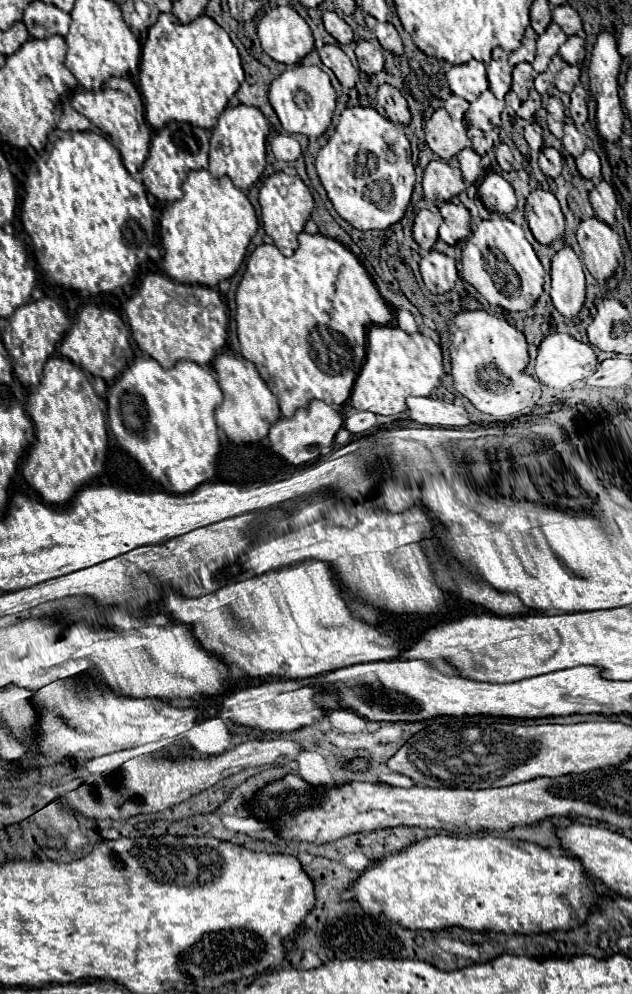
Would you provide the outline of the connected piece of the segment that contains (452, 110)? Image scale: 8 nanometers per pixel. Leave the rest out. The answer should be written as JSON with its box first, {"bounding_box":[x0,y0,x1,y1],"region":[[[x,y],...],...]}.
{"bounding_box":[444,94,469,120],"region":[[[452,94],[445,100],[444,108],[451,116],[455,116],[455,120],[463,120],[465,112],[469,108],[469,102]]]}

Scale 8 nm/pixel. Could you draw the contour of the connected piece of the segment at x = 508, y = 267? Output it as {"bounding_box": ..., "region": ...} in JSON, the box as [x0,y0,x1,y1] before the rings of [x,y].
{"bounding_box":[463,218,545,312],"region":[[[507,218],[483,220],[469,236],[463,256],[463,278],[475,286],[475,290],[487,298],[491,306],[501,306],[509,312],[529,310],[543,292],[545,270],[523,234],[523,228]]]}

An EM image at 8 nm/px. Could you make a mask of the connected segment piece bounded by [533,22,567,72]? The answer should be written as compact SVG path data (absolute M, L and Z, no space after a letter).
M551 22L547 32L543 36L537 38L537 56L535 56L535 62L533 62L533 68L535 72L545 72L549 62L551 62L551 56L555 56L559 52L559 46L567 40L567 36L563 34L563 30Z

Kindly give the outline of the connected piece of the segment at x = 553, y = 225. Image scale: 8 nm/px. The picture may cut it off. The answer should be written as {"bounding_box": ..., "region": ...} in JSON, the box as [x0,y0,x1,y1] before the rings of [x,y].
{"bounding_box":[525,190,565,244],"region":[[[533,190],[525,204],[527,224],[539,244],[551,244],[563,236],[565,218],[557,198],[545,190]]]}

